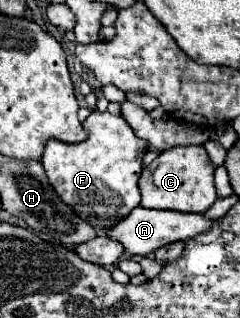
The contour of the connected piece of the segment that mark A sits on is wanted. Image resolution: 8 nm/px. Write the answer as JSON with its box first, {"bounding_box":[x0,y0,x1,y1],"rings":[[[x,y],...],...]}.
{"bounding_box":[106,207,214,257],"rings":[[[136,207],[126,219],[122,219],[122,223],[116,223],[114,227],[110,227],[110,231],[106,231],[106,235],[110,239],[122,243],[122,247],[128,255],[146,257],[146,255],[150,255],[150,251],[156,251],[178,239],[180,241],[190,239],[192,235],[198,235],[198,233],[210,229],[212,225],[214,225],[214,221],[210,221],[198,213],[176,213],[176,211],[156,211],[156,209]]]}

